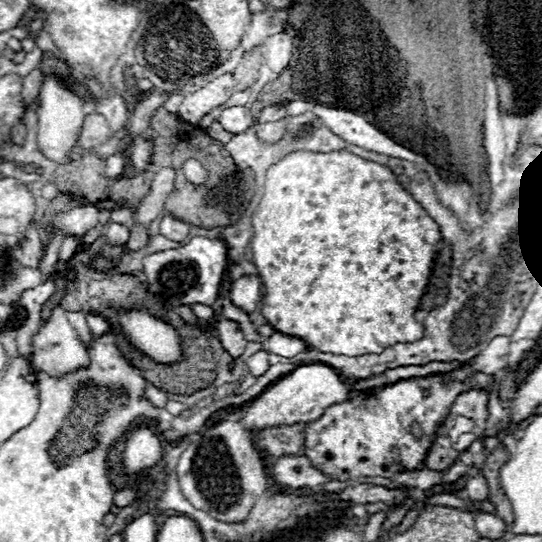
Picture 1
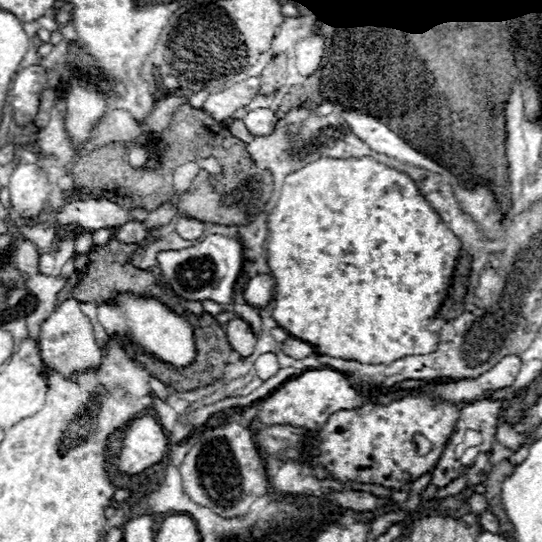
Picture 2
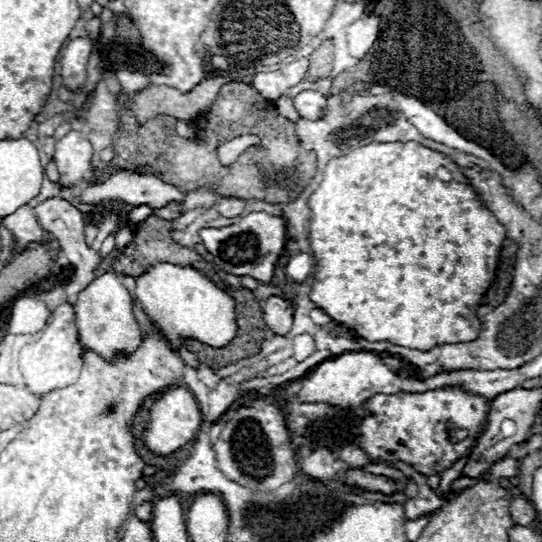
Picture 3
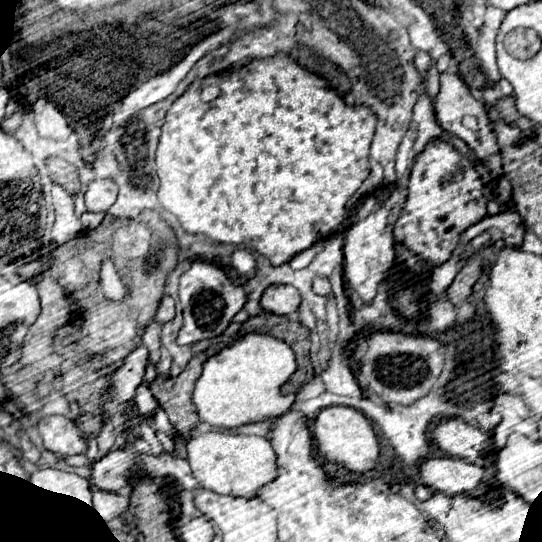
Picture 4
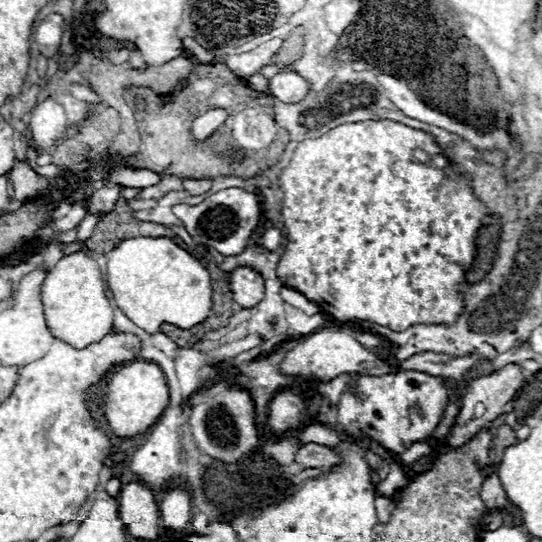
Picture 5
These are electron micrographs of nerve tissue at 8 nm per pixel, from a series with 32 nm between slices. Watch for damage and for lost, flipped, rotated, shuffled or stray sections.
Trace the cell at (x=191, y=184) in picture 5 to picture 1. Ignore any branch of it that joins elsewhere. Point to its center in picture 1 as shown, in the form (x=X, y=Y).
(x=174, y=229)

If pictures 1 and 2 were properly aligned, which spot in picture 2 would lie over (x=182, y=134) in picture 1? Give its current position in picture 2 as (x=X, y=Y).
(x=205, y=133)

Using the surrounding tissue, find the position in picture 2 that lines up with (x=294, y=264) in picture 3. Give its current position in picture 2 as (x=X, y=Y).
(x=254, y=284)

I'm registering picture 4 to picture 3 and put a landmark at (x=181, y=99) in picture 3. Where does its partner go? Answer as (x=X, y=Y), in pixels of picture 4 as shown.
(x=48, y=315)

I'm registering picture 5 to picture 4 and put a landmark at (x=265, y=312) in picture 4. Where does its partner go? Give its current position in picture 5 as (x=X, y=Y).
(x=230, y=280)

